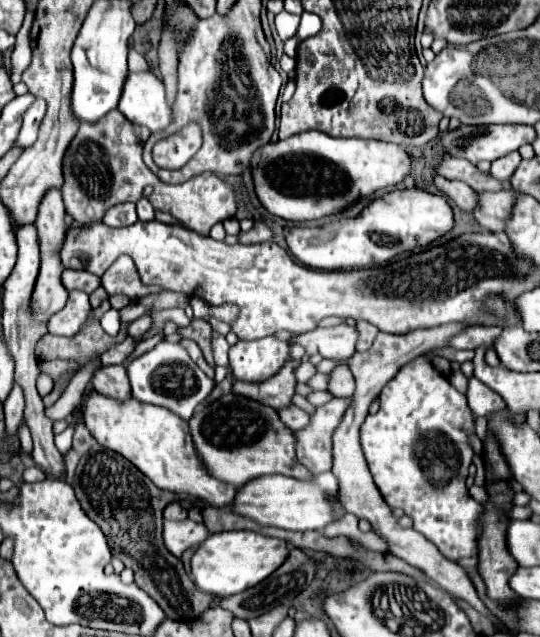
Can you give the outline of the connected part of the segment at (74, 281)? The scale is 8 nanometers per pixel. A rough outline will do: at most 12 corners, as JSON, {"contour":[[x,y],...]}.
{"contour":[[87,270],[63,272],[67,290],[81,288],[91,294],[101,286],[101,278]]}

